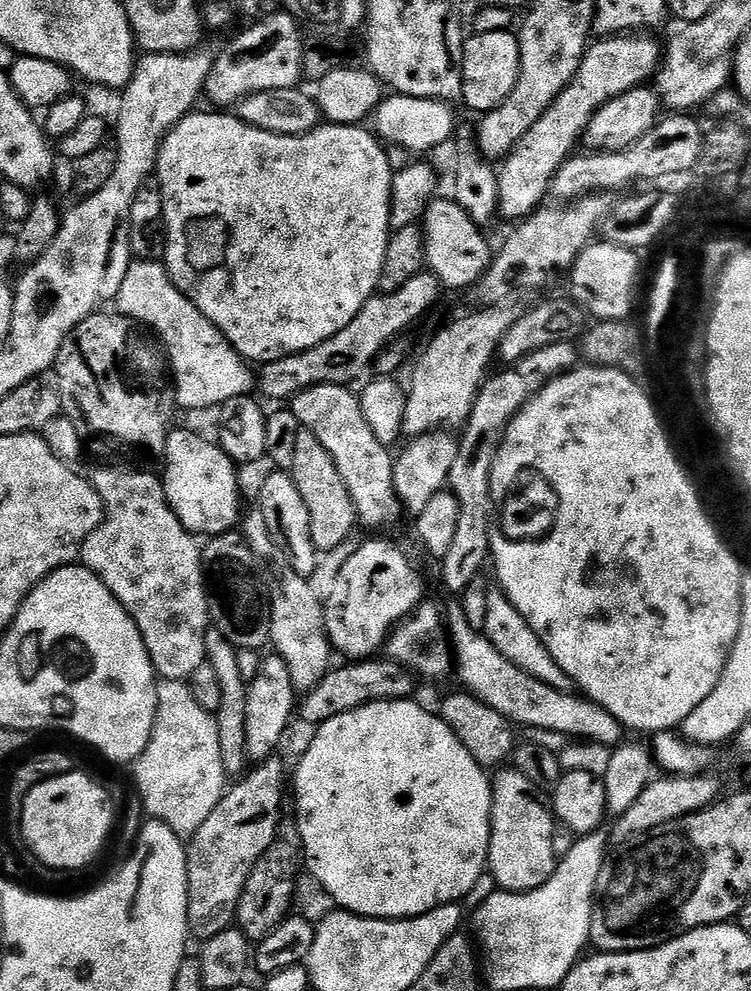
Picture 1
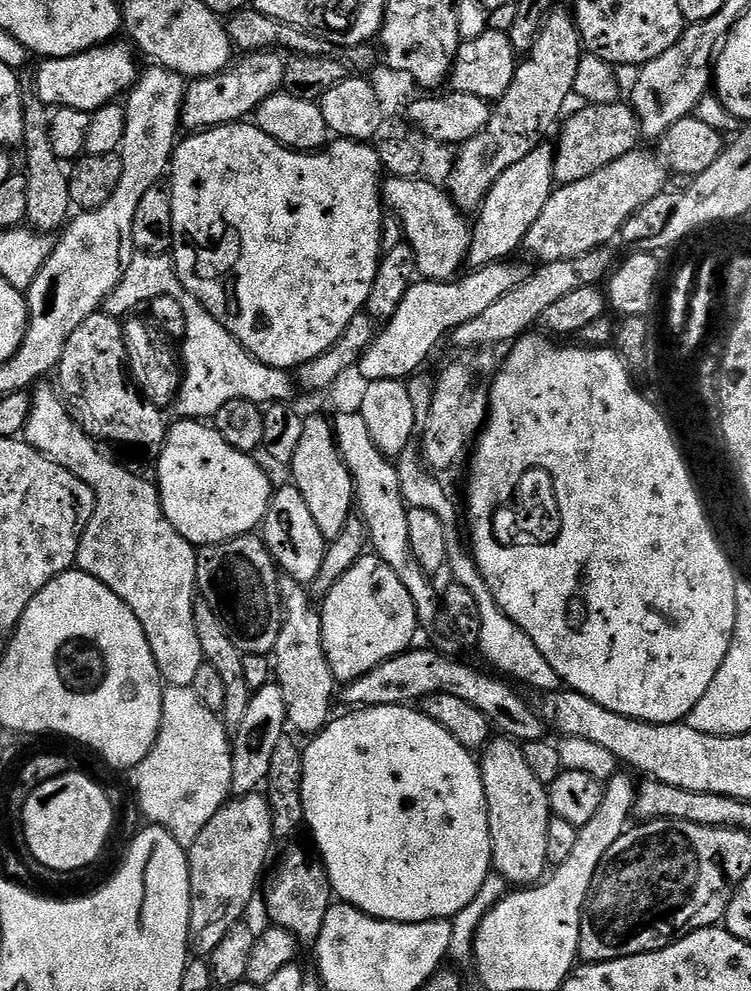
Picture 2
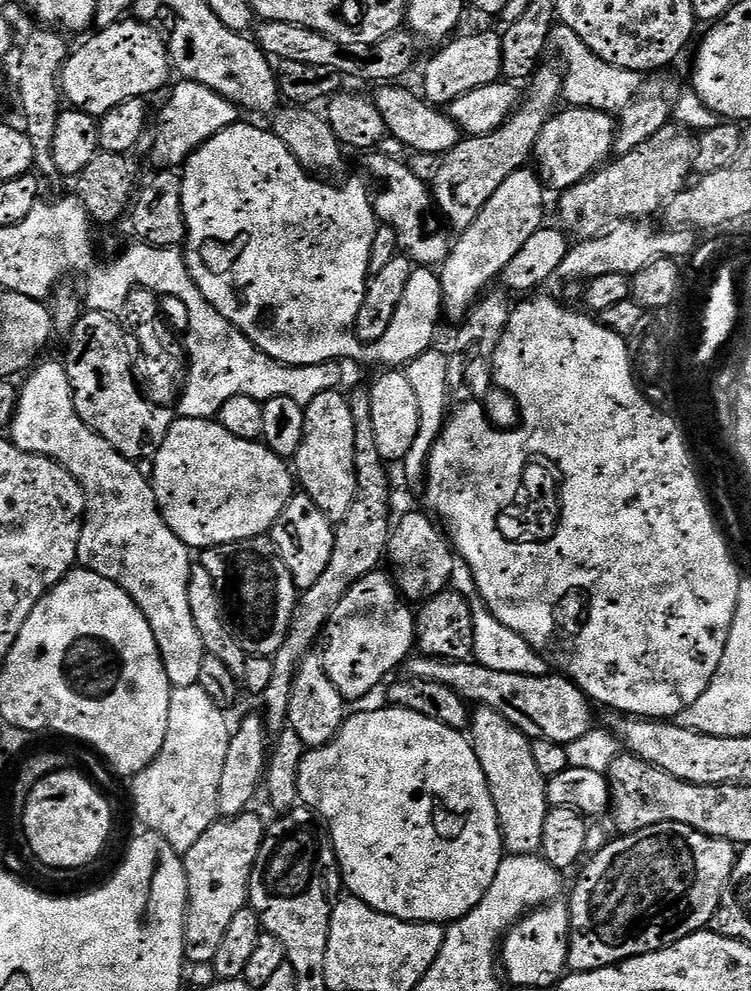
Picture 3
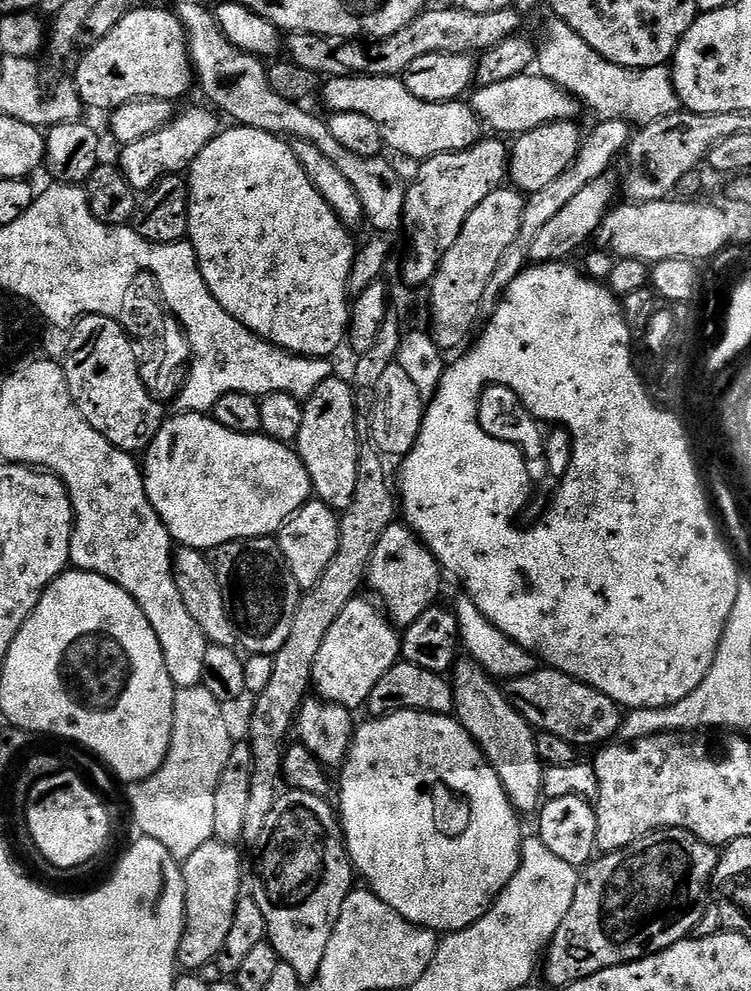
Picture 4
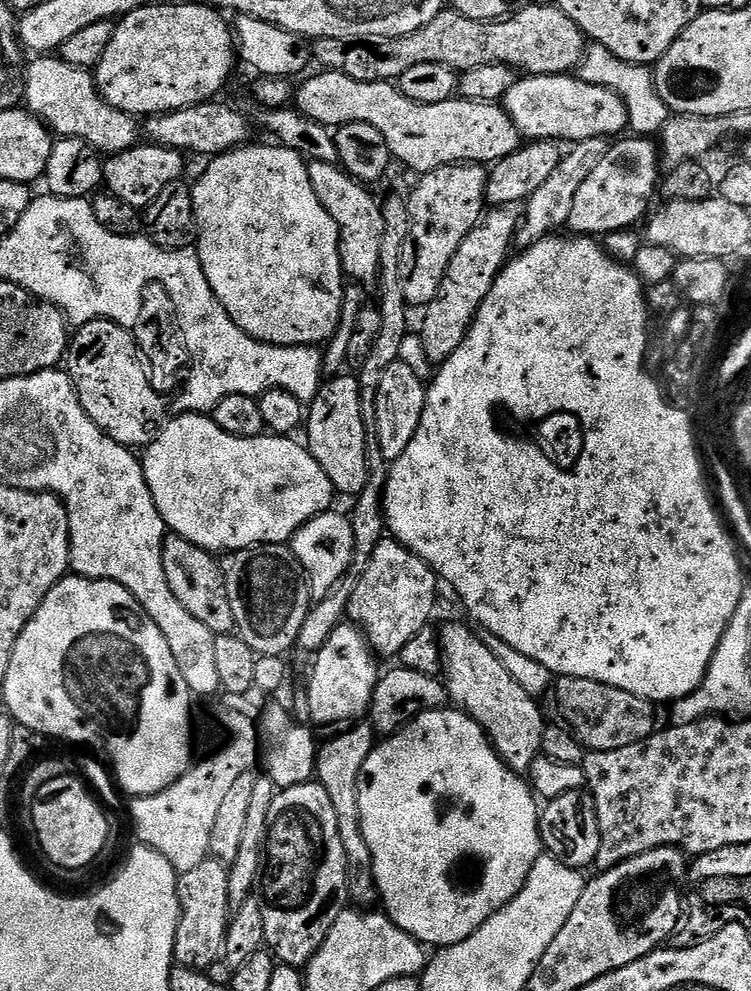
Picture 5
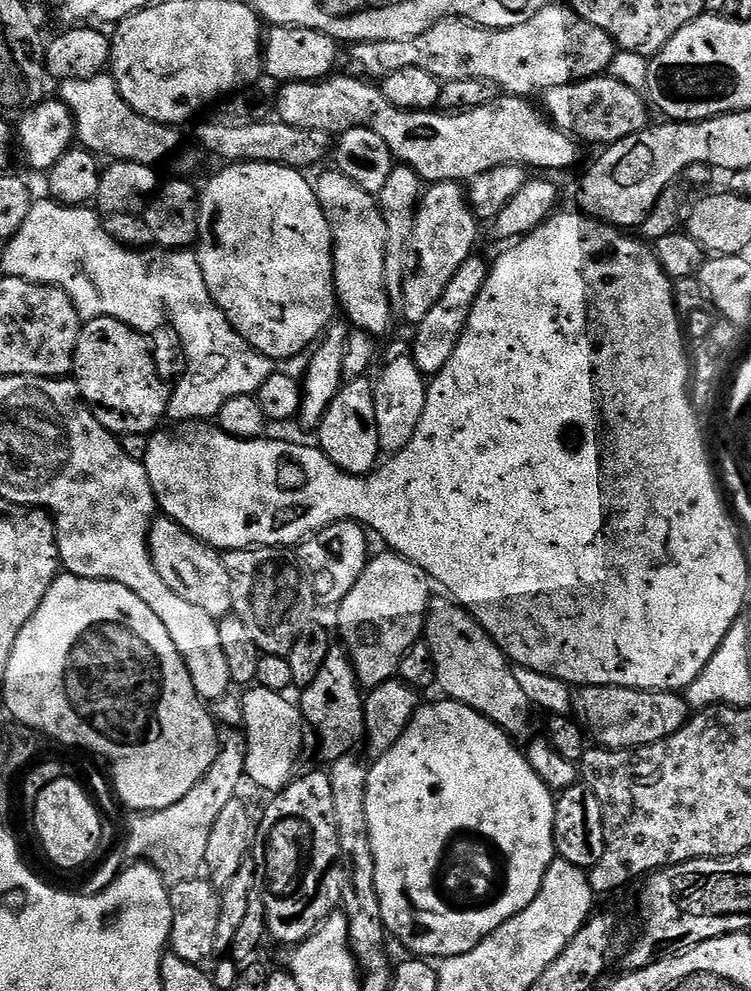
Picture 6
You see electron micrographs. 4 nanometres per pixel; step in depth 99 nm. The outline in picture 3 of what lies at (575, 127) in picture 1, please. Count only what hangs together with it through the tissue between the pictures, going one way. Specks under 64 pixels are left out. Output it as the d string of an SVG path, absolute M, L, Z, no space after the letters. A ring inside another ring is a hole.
M525 166L514 170L498 190L494 190L490 202L482 206L482 214L470 222L455 237L448 257L445 258L438 275L441 282L443 300L443 319L463 321L472 311L476 301L485 293L492 279L503 277L506 266L539 228L545 227L544 192L546 185L535 167Z

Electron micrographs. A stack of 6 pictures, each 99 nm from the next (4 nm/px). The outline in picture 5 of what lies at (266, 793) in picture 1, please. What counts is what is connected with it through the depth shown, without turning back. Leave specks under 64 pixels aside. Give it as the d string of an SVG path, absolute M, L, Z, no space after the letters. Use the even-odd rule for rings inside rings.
M211 858L198 862L194 870L179 873L176 889L180 899L180 925L174 938L173 961L181 968L207 973L214 962L224 954L224 943L230 917L230 878L228 868L221 860Z

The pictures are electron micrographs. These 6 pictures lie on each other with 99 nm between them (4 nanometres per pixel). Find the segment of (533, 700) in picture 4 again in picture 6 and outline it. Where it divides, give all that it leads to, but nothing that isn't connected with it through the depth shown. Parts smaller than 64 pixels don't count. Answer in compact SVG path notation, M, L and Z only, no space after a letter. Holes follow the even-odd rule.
M585 684L572 693L574 717L589 741L602 748L641 748L674 734L690 719L688 701L679 692L651 692L622 686Z

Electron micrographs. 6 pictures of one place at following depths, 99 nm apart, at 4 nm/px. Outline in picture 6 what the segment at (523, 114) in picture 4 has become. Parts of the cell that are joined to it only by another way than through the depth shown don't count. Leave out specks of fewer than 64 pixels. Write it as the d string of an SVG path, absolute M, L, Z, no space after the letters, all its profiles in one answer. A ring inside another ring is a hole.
M596 76L580 83L552 87L543 93L543 109L548 118L564 132L588 142L607 146L643 131L650 122L649 107L643 95L611 76Z

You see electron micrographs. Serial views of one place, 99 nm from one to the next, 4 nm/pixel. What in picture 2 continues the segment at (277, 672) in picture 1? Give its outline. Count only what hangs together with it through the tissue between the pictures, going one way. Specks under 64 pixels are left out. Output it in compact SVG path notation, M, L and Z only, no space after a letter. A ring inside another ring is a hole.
M269 682L255 689L248 700L246 714L242 714L242 718L234 725L234 731L230 736L232 792L236 796L244 796L247 792L257 791L267 781L274 746L278 746L278 742L286 735L287 724L286 702L282 702L280 687L275 682Z

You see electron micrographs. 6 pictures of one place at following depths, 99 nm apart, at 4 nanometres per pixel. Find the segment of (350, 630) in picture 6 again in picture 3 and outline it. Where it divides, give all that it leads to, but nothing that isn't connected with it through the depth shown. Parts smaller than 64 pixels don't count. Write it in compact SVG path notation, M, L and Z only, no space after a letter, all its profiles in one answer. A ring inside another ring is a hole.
M408 512L400 521L397 519L387 545L386 560L392 563L391 575L401 596L409 602L423 602L429 596L445 591L452 583L454 549L441 525L425 512Z

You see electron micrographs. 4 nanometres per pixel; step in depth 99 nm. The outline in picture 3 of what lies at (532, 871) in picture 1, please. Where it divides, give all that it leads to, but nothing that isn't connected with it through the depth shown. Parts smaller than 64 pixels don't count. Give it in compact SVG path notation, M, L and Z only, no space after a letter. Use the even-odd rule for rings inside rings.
M483 706L471 713L470 739L474 754L482 766L482 774L486 774L490 798L494 798L494 810L498 810L505 853L513 856L539 853L550 805L548 780L534 762L532 740L525 732L506 722L498 710Z

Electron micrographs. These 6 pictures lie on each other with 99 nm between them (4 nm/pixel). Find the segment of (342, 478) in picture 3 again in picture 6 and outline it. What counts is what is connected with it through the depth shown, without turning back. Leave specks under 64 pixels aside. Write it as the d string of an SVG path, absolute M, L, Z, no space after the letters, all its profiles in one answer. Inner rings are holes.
M368 378L344 383L334 402L330 402L330 408L326 410L318 429L318 447L328 455L330 462L334 462L334 466L352 476L367 476L377 467L382 456L378 442L378 422L374 418L373 387L373 381Z

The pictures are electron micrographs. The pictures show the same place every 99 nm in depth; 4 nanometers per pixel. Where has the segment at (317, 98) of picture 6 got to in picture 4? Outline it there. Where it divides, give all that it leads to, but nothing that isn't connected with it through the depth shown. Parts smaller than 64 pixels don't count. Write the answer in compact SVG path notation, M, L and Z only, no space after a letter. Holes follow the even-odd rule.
M333 76L322 84L322 97L329 113L366 114L373 122L378 122L385 145L415 162L429 160L438 154L461 152L481 143L482 121L476 115L471 103L451 100L445 104L422 102L414 98L403 79L394 76Z

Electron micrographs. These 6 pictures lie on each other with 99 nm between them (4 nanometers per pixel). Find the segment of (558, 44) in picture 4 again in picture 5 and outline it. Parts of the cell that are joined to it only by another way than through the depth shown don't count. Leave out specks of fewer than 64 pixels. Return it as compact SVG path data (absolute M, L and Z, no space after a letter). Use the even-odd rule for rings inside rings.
M594 44L585 53L583 63L578 69L579 79L587 83L610 89L620 95L629 110L629 127L635 135L648 138L659 135L670 119L668 107L657 92L653 71L641 64L626 63L624 59L611 54L605 47Z

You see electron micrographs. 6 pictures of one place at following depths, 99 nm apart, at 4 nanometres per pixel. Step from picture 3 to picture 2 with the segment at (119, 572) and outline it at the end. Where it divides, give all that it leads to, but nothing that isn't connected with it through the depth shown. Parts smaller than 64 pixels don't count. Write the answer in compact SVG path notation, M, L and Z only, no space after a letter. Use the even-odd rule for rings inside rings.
M48 388L35 389L32 396L32 409L22 433L22 439L30 447L38 450L46 458L58 462L70 474L74 474L90 490L96 499L96 509L78 546L76 564L79 571L98 578L105 584L130 610L134 610L134 618L142 626L142 634L146 634L146 642L150 642L150 654L154 654L154 662L160 671L161 681L173 688L187 688L198 675L198 666L206 661L202 654L202 645L198 642L198 630L194 630L194 606L198 599L196 586L196 554L197 549L166 518L162 510L159 487L151 479L143 480L135 476L128 468L123 468L116 460L111 460L103 452L101 445L80 427L80 421L72 415L67 403L55 391Z

